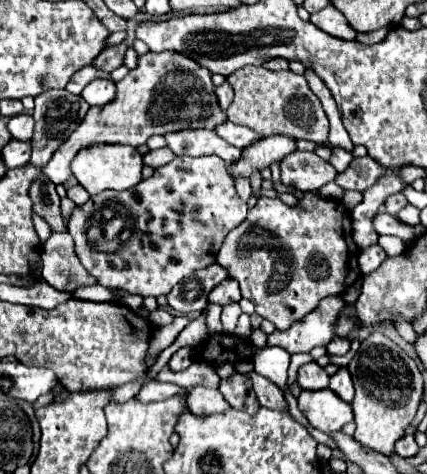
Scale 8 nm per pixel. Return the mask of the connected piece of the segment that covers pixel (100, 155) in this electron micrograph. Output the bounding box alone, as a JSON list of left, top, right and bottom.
[70,143,142,193]

